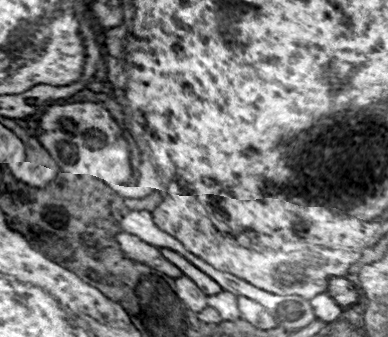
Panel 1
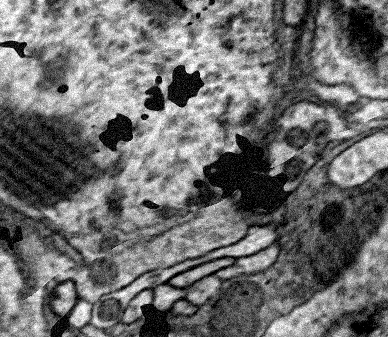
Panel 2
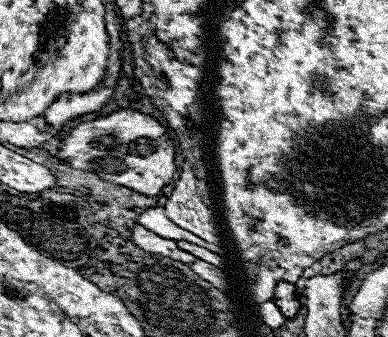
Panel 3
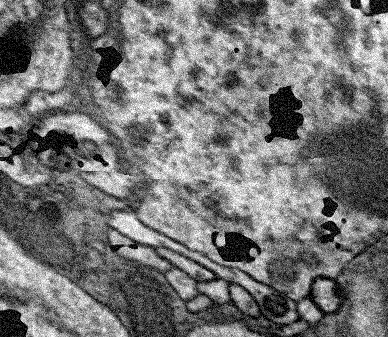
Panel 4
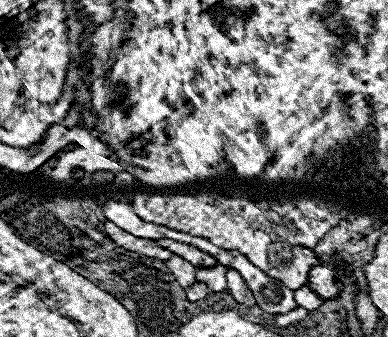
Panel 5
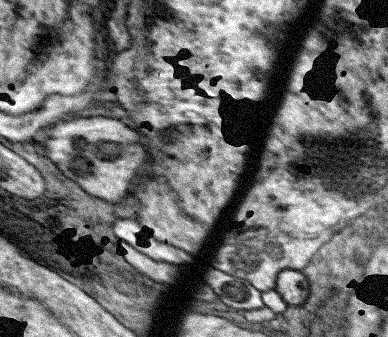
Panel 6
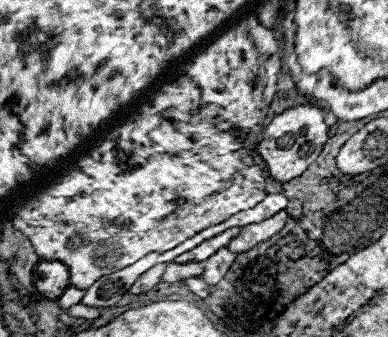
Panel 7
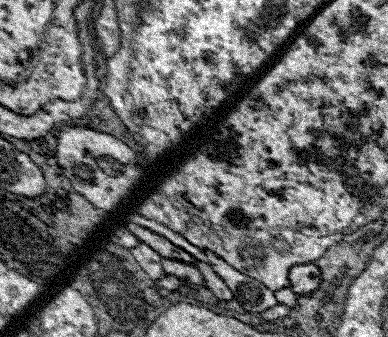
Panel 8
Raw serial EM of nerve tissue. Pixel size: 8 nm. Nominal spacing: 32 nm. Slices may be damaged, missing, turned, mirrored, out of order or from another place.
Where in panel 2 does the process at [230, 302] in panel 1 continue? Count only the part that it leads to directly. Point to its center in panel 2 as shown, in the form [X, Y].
[164, 297]

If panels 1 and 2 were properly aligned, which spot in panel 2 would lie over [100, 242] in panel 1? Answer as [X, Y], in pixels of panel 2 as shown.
[291, 255]

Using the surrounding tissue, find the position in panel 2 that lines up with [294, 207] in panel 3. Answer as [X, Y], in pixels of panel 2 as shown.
[82, 191]

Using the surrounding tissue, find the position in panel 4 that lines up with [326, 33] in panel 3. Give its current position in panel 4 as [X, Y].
[342, 33]

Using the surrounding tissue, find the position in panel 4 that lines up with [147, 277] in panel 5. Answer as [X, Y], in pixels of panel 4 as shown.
[144, 288]

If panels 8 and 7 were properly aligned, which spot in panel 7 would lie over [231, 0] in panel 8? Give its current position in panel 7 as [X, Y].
[188, 5]

